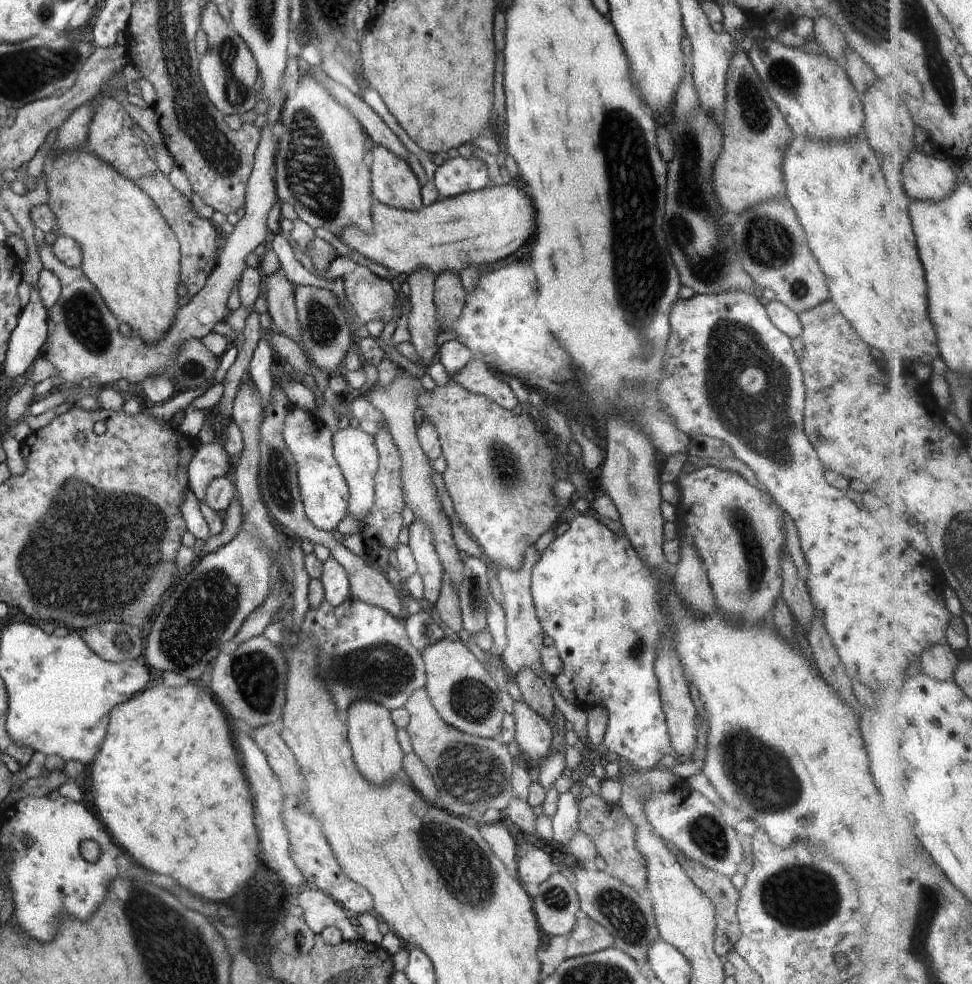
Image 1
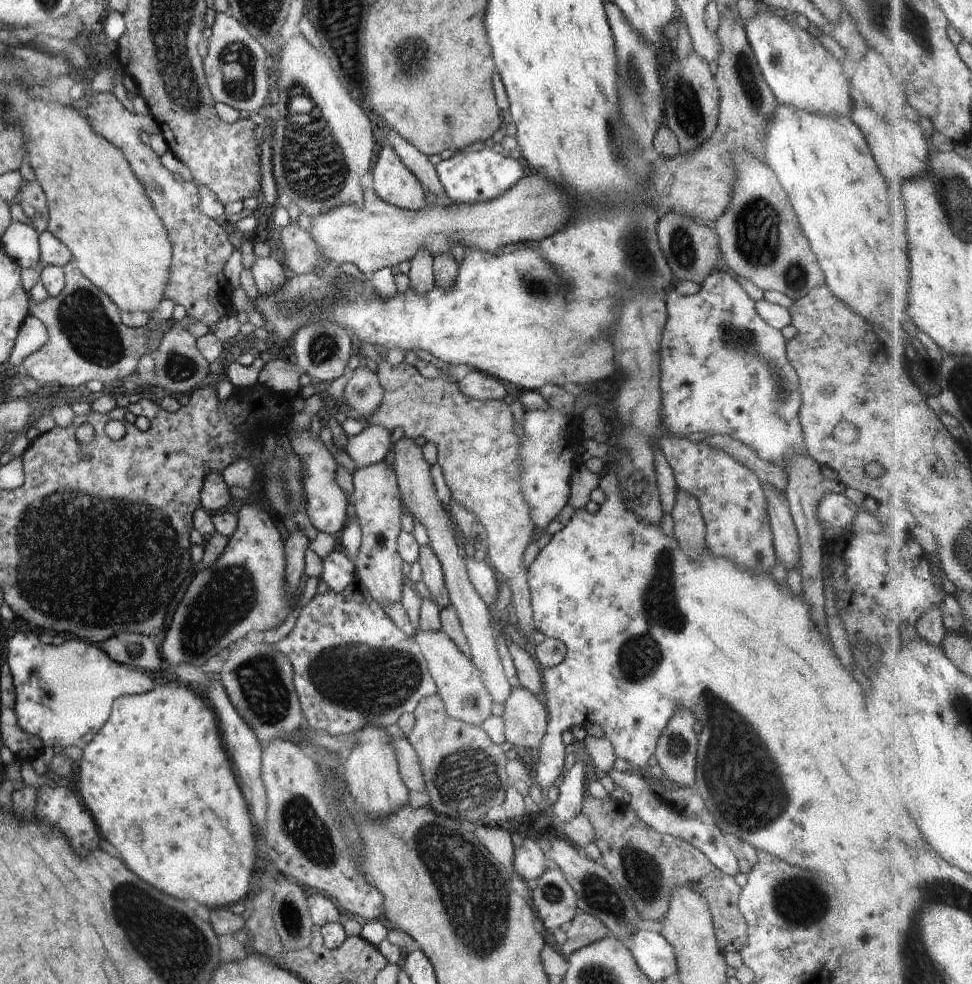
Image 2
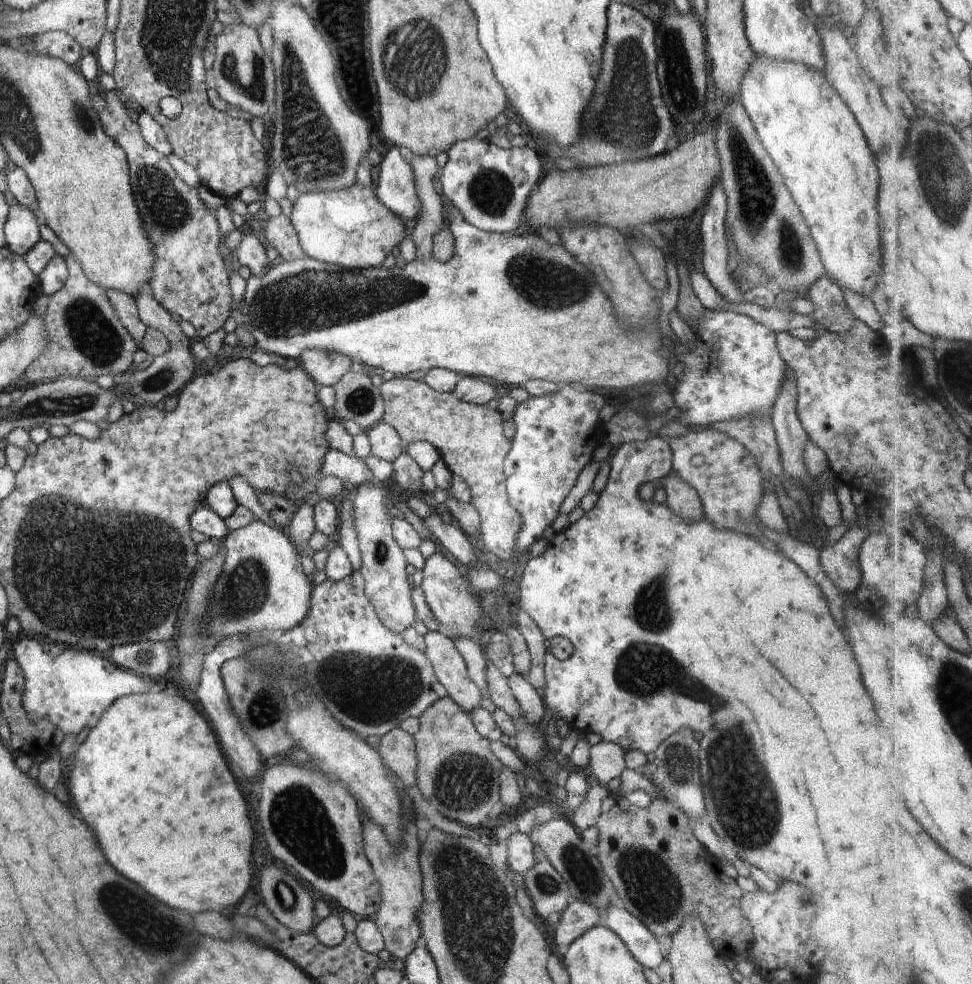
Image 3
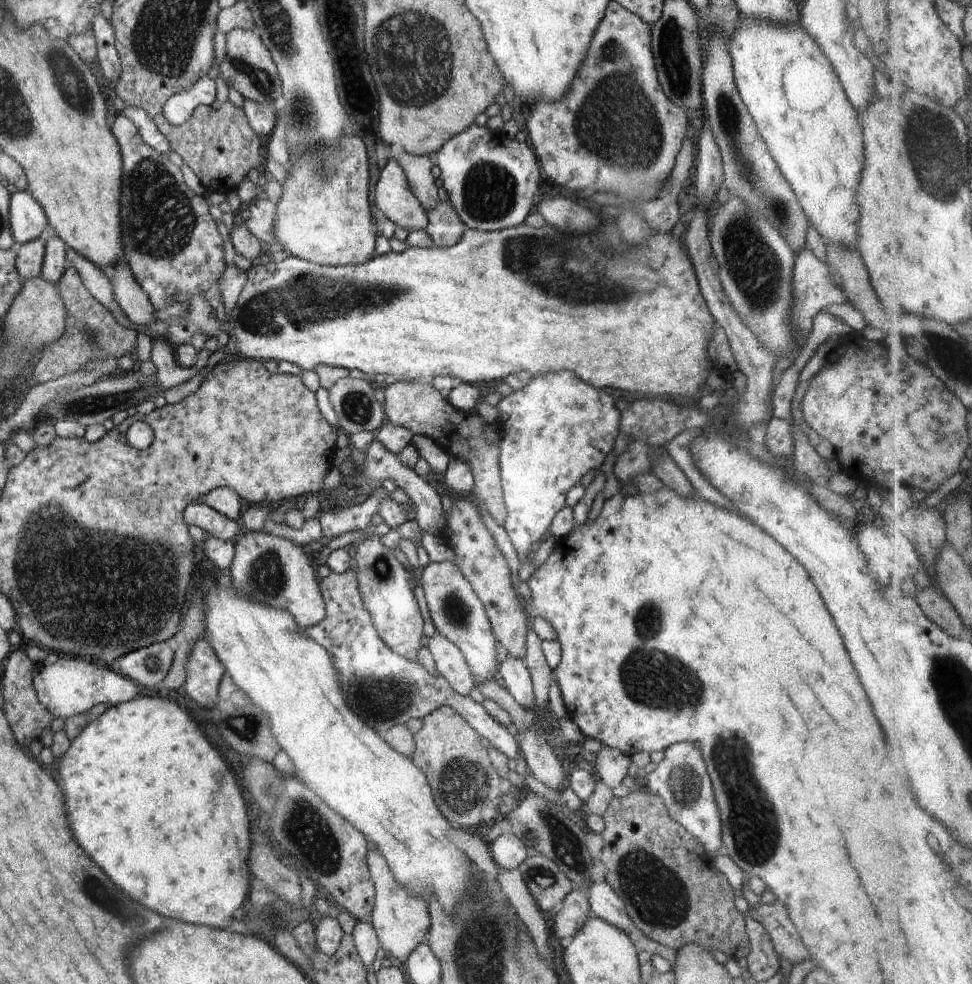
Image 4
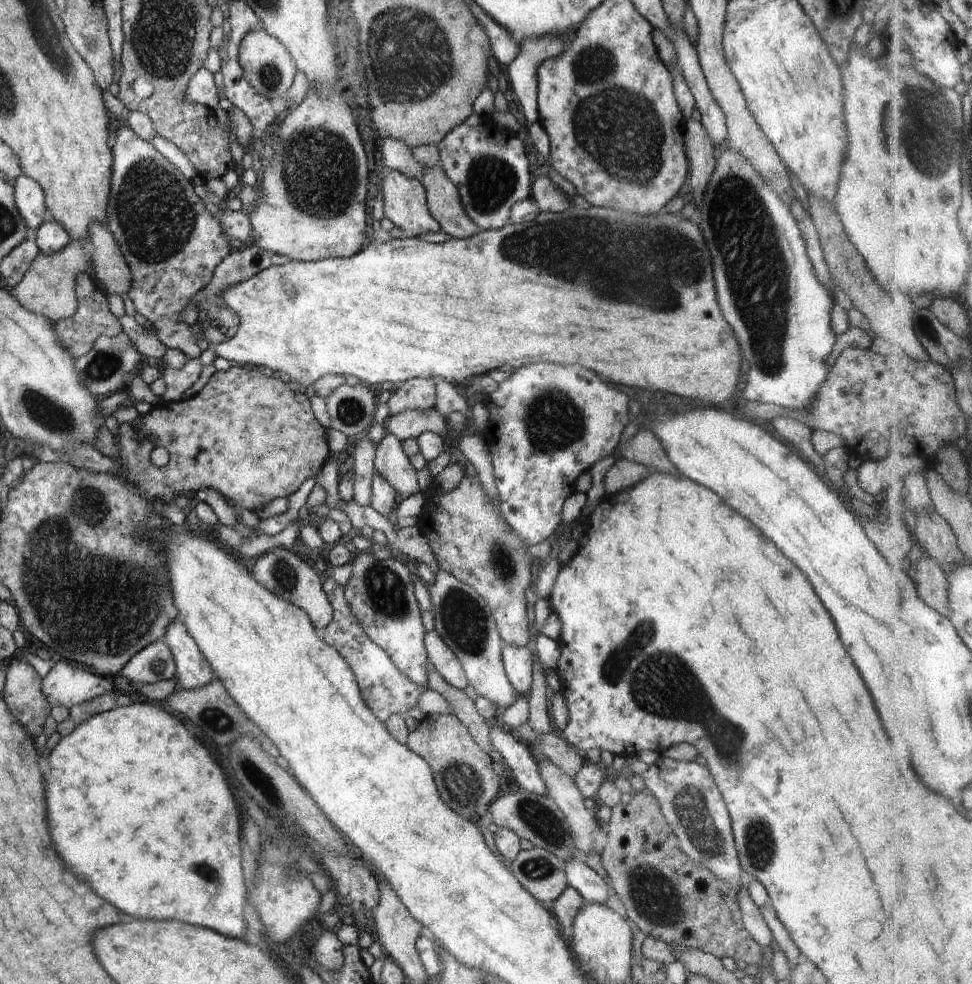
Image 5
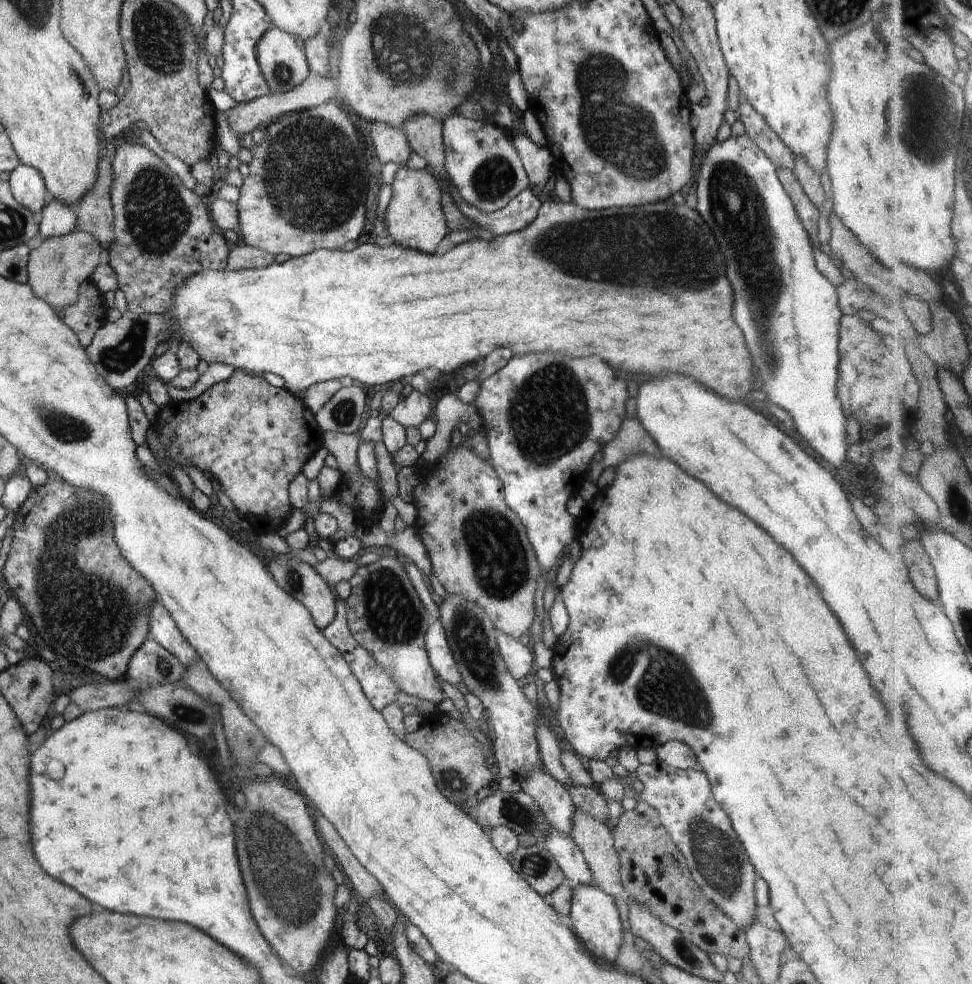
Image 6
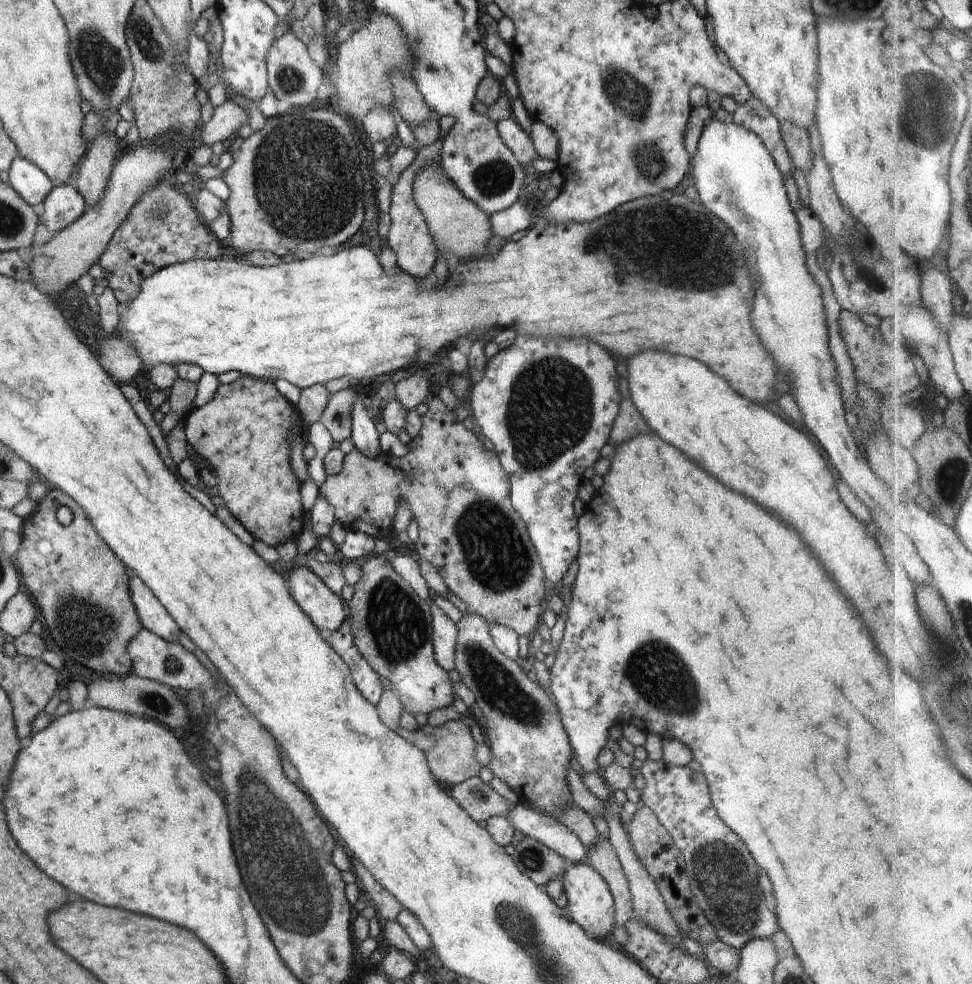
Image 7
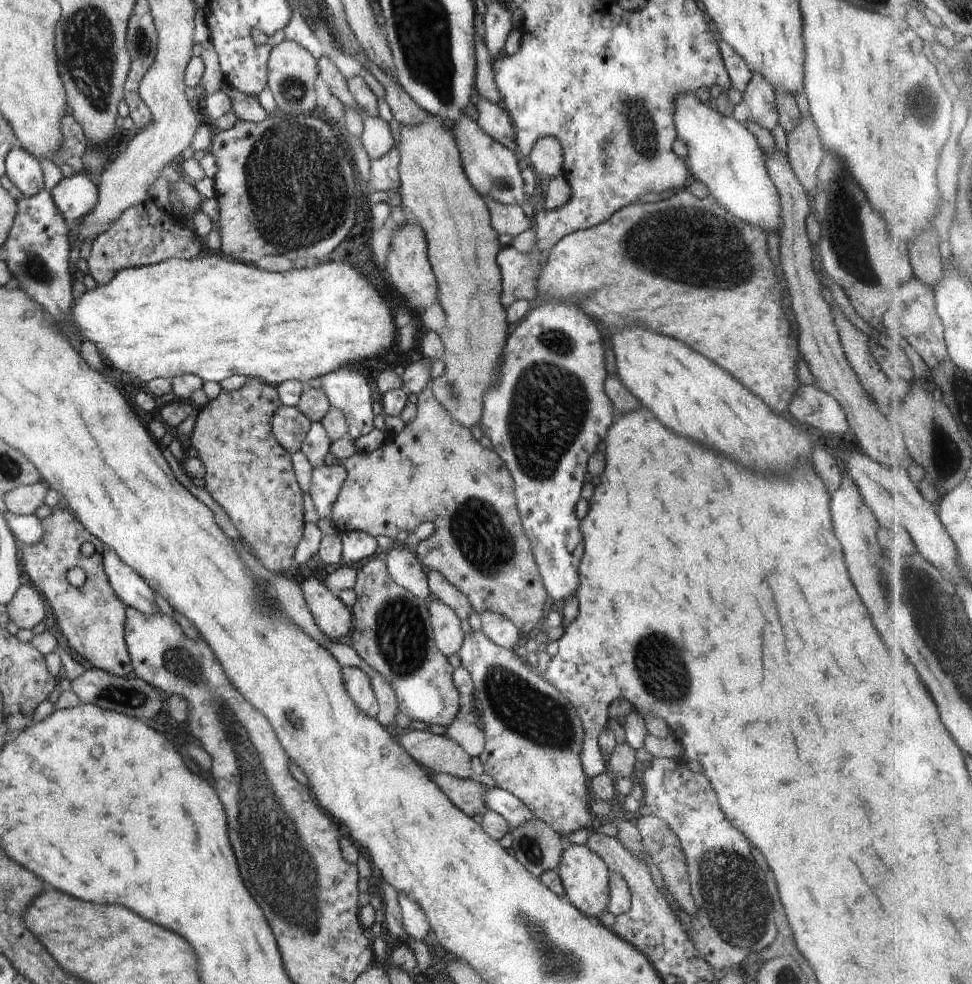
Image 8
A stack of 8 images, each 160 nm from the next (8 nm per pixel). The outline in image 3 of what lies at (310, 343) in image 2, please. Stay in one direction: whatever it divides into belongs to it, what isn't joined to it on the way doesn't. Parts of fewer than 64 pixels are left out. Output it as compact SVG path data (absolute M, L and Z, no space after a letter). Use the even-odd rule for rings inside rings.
M307 350L302 352L298 363L311 381L323 386L335 386L344 374L351 371L352 361L338 352Z

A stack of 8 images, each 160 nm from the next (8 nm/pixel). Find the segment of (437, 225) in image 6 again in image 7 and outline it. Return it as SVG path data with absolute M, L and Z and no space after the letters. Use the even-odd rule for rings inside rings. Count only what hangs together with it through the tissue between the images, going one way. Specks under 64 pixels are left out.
M451 116L439 118L438 140L432 146L422 147L417 152L414 162L404 170L404 174L400 174L400 178L398 178L392 188L392 205L390 212L388 212L389 218L391 219L391 226L386 240L388 246L396 254L399 268L404 270L406 274L410 274L410 276L414 276L414 278L420 280L431 279L433 277L434 266L439 256L438 250L434 246L434 240L430 236L430 230L428 230L426 220L424 220L422 212L416 206L416 202L412 196L412 184L414 184L418 172L422 172L426 165L430 164L432 160L442 154L442 140L446 138L446 134L450 132L455 122L455 118Z

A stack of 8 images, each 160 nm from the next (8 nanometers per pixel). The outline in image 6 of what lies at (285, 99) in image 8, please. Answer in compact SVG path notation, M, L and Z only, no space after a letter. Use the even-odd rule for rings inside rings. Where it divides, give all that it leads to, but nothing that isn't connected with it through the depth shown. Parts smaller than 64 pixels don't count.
M269 28L255 49L256 60L270 92L288 92L310 74L306 55L298 42L279 28Z

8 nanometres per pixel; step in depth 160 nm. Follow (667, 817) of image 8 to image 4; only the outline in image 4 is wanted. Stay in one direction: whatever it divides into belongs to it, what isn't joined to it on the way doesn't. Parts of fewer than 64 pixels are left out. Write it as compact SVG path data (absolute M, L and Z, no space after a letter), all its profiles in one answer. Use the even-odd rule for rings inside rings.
M682 741L664 749L665 757L656 769L646 774L646 790L660 796L669 815L681 824L714 858L724 852L721 839L721 820L714 789L699 749L692 743Z

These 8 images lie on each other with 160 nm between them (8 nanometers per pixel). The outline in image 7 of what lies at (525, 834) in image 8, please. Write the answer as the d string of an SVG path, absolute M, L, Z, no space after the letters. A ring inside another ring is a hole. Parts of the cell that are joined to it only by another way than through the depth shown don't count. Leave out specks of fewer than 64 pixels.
M524 836L516 848L510 848L510 856L523 874L532 882L545 887L548 880L561 877L571 864L558 852L549 850L538 840Z

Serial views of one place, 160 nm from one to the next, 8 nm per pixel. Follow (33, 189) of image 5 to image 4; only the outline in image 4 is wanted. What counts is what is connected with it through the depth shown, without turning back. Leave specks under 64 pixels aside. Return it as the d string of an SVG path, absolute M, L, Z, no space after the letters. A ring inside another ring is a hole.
M16 191L9 198L9 223L16 246L45 237L50 232L44 210L28 191Z

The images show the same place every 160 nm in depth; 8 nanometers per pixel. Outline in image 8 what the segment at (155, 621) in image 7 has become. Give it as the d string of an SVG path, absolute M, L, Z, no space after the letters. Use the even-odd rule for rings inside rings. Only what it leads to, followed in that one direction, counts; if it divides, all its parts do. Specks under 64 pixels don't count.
M105 545L102 550L102 568L104 568L110 588L125 606L148 616L159 612L150 586L116 556L116 552Z

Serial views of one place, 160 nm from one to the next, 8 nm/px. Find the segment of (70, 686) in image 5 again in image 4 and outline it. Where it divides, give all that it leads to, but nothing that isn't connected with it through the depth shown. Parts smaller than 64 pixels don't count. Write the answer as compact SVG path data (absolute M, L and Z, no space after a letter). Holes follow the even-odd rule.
M61 656L61 659L51 666L34 666L34 689L38 701L52 714L52 717L63 718L64 721L72 716L88 713L98 704L117 706L139 696L138 688L132 680L112 671L108 666L68 656Z

